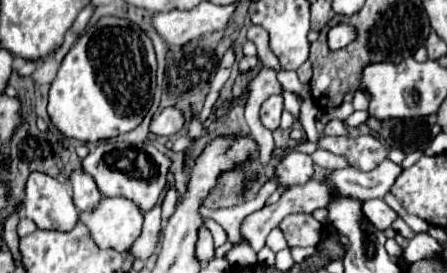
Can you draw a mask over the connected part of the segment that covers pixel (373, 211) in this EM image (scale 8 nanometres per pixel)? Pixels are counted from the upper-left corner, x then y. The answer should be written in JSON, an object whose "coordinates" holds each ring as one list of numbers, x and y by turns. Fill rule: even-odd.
{"coordinates":[[382,198,364,200,364,202,362,202,362,214,364,214,378,230,390,228,392,220,396,218,396,212,394,212]]}

